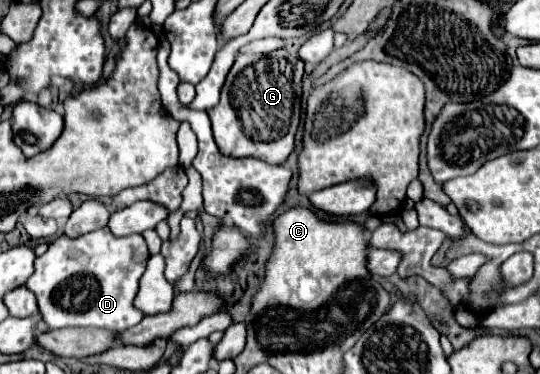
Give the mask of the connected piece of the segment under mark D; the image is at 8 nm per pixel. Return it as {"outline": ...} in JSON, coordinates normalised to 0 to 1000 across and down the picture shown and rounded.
{"outline":[[[200,607],[181,618],[159,623],[144,639],[130,639],[126,628],[111,628],[100,639],[81,682],[67,693],[67,725],[48,751],[48,767],[67,789],[70,826],[78,853],[93,880],[119,880],[119,874],[196,874],[207,885],[233,885],[263,858],[263,837],[248,826],[244,805],[256,783],[259,741],[267,735],[274,666],[263,628],[233,628],[215,634],[204,628]]]}

